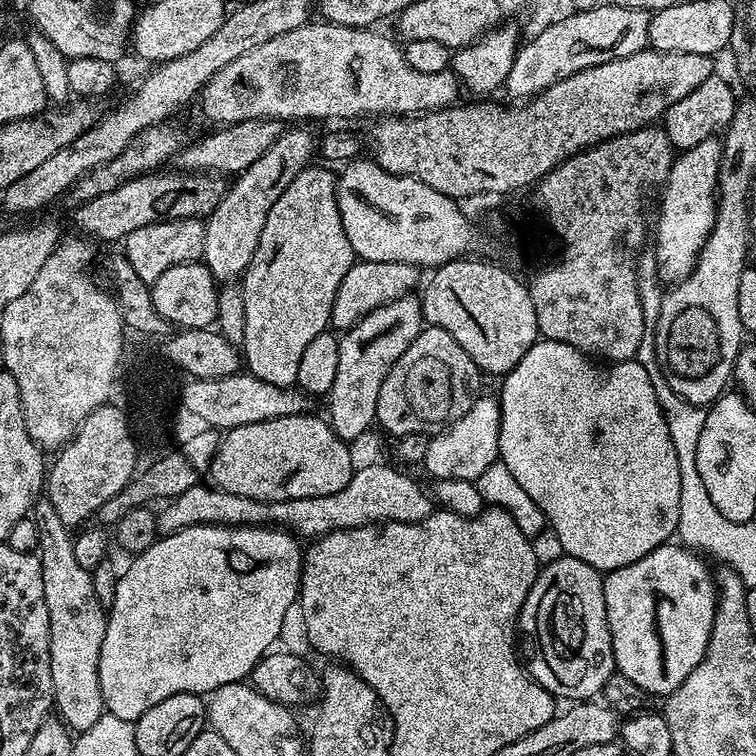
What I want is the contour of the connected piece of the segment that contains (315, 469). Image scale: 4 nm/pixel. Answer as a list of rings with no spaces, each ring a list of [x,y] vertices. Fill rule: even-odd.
[[[313,414],[270,418],[266,422],[250,422],[250,426],[227,429],[221,435],[220,445],[212,455],[210,480],[222,492],[242,494],[251,500],[293,500],[334,494],[350,482],[354,471],[349,441],[338,438],[327,419]]]

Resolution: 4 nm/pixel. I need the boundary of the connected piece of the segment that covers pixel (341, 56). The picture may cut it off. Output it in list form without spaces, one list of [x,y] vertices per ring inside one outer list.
[[[309,22],[298,26],[294,30],[286,30],[286,34],[278,34],[278,38],[270,38],[270,42],[262,42],[262,46],[254,46],[254,50],[246,50],[246,54],[241,54],[238,58],[234,58],[234,62],[230,62],[230,66],[222,66],[222,70],[218,70],[218,74],[214,74],[214,78],[208,80],[208,85],[205,86],[203,92],[198,97],[198,105],[204,111],[204,116],[208,120],[213,120],[213,125],[223,126],[225,124],[237,124],[243,120],[279,120],[281,122],[289,122],[288,120],[344,120],[340,122],[352,122],[355,116],[372,116],[371,118],[379,118],[381,116],[415,116],[417,114],[423,114],[425,112],[437,112],[440,108],[450,108],[453,104],[457,103],[461,99],[460,92],[462,93],[462,85],[456,73],[451,70],[445,70],[443,72],[435,72],[434,74],[422,74],[422,70],[414,70],[414,66],[410,66],[410,62],[406,62],[404,57],[404,49],[395,39],[391,40],[388,36],[383,36],[382,33],[376,32],[380,30],[373,30],[372,28],[351,28],[350,26],[338,26],[337,24],[330,24],[327,22]]]

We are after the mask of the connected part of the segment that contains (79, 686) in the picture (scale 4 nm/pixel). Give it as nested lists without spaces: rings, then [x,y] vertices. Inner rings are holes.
[[[40,498],[33,503],[30,519],[38,530],[38,555],[42,566],[42,582],[50,630],[50,678],[54,708],[59,719],[63,720],[73,733],[79,734],[90,729],[90,726],[106,713],[100,685],[100,651],[102,638],[106,638],[108,613],[100,604],[97,594],[94,594],[91,571],[83,569],[74,556],[73,533],[68,533],[71,532],[69,525],[64,524],[62,518],[58,518],[58,510],[54,510],[48,499]]]

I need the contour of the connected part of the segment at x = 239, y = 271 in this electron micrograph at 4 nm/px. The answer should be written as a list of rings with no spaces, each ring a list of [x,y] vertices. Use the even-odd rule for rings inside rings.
[[[287,129],[257,162],[239,173],[235,177],[236,182],[225,189],[222,201],[205,221],[202,257],[203,263],[218,282],[229,283],[243,275],[261,240],[262,228],[270,207],[274,206],[282,191],[286,190],[302,169],[309,167],[317,148],[315,135],[312,136],[306,130]]]

